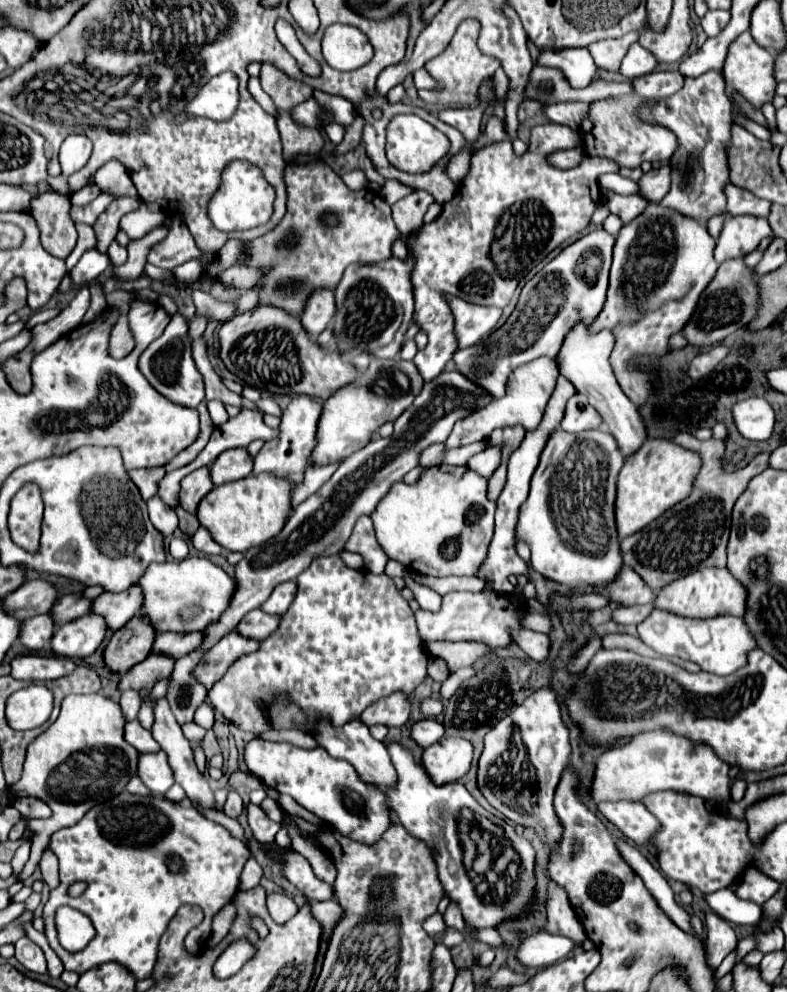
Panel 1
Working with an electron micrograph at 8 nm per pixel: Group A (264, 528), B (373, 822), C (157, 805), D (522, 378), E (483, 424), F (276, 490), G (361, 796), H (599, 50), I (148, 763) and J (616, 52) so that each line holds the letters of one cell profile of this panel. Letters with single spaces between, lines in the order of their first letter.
A F
B G
C
D E
H J
I

